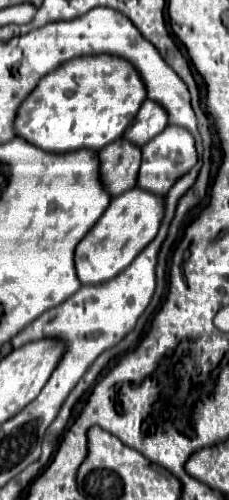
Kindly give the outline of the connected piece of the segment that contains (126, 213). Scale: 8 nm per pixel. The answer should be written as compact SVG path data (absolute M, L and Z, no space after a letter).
M131 188L129 192L123 192L121 196L113 198L103 216L77 244L75 268L79 282L101 284L123 272L133 262L133 258L155 238L161 218L163 218L161 196L157 198L151 192L141 192L139 188Z

